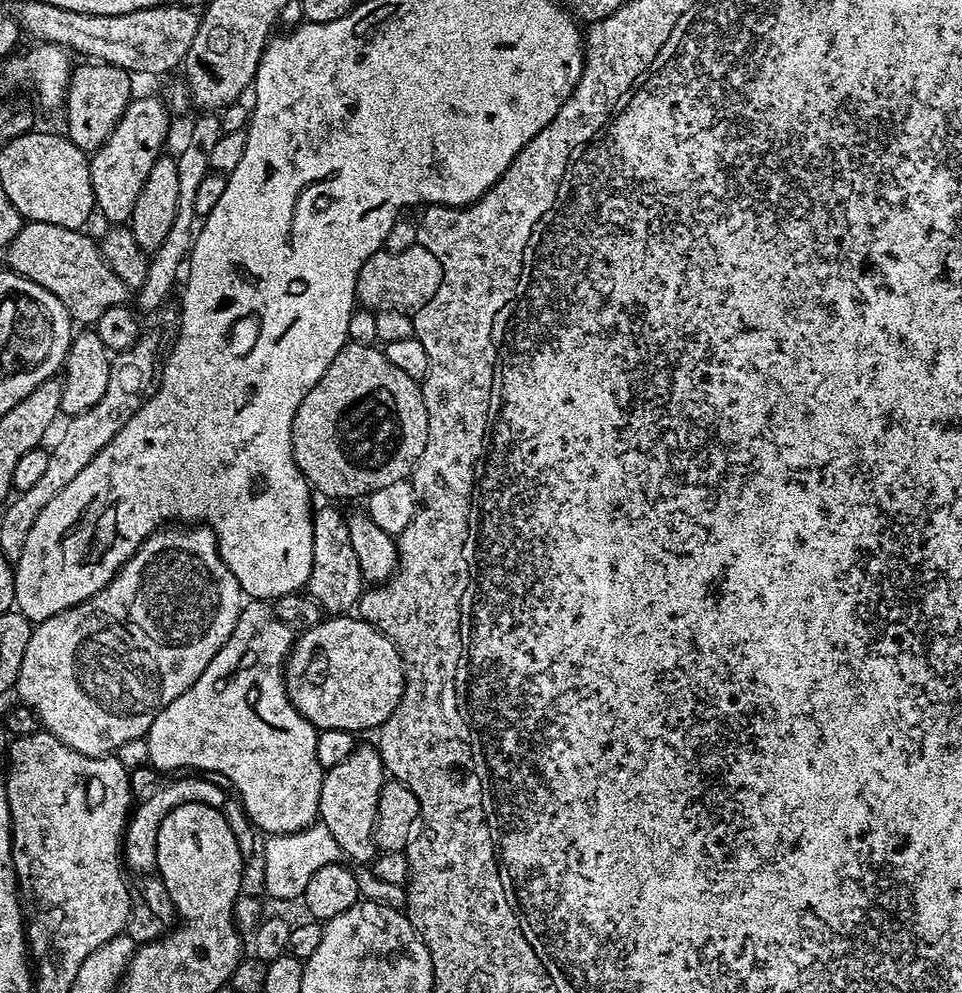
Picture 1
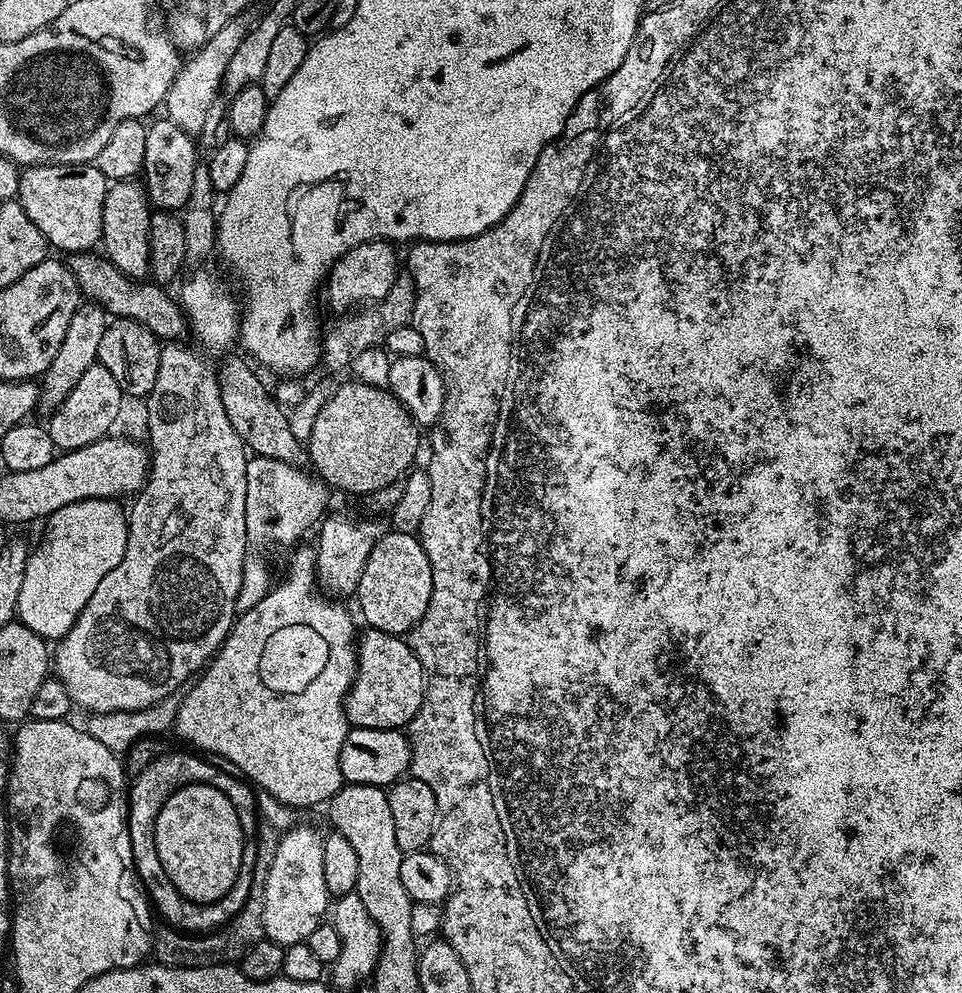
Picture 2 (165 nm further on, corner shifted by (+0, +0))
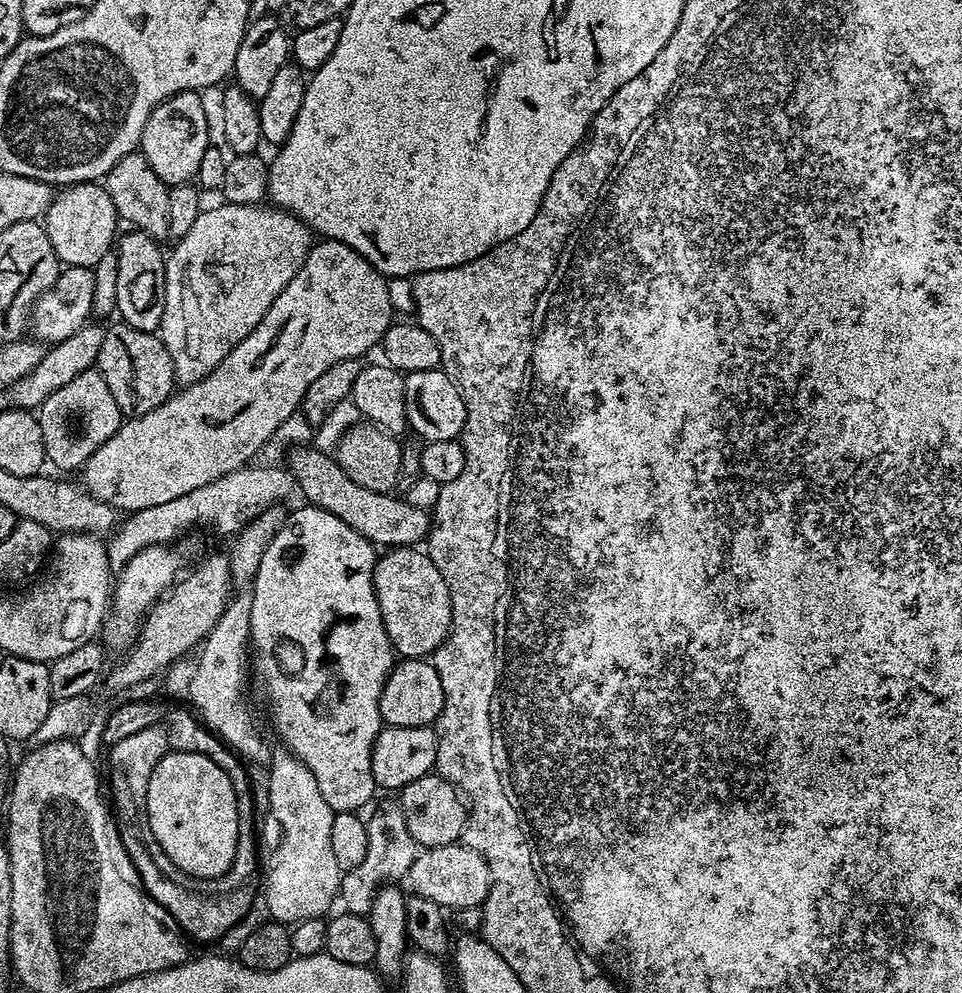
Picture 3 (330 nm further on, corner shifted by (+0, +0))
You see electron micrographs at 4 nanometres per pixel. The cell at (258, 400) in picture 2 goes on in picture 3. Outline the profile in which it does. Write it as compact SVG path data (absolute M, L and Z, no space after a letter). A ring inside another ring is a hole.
M298 446L295 447L288 456L288 469L296 480L297 491L303 494L307 503L314 505L316 508L329 510L336 517L342 518L354 530L358 530L363 537L382 548L393 547L411 547L421 543L431 531L431 517L429 513L420 510L416 506L411 506L407 499L403 497L396 498L394 494L376 492L367 490L364 486L358 486L349 475L345 474L341 466L329 453L324 454L322 451L314 448L315 446Z

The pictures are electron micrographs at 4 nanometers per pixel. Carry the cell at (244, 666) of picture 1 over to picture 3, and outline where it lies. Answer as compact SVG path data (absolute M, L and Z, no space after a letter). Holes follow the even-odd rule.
M305 503L303 507L296 508L293 512L289 511L285 515L283 526L278 530L278 534L274 534L270 546L266 546L266 554L262 554L262 566L258 566L256 579L251 583L254 604L250 615L252 632L250 648L253 653L256 651L256 676L264 683L264 692L268 695L268 708L272 711L272 724L280 735L279 743L289 752L293 752L307 766L310 774L314 774L314 782L318 782L318 790L322 790L322 798L330 802L333 812L360 812L371 802L372 795L378 792L378 785L372 773L372 747L382 727L380 718L382 690L389 672L394 667L392 644L388 641L378 598L372 585L378 548L358 530L352 529L346 522L342 522L342 518L336 517L329 510L316 508L310 503Z

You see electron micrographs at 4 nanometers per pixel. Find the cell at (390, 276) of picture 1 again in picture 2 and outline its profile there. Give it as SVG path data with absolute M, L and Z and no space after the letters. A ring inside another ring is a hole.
M397 275L394 286L390 286L390 294L386 294L386 298L337 319L340 321L328 333L323 333L322 364L325 364L332 372L340 372L343 368L344 371L351 369L354 358L358 358L362 350L381 347L384 340L390 338L392 331L410 323L415 301L416 284L412 281L411 275Z

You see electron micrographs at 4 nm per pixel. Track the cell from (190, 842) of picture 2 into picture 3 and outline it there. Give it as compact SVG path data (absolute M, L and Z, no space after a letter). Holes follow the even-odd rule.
M167 752L154 768L150 776L150 786L146 790L148 803L149 826L147 831L156 839L155 847L164 851L163 859L173 864L180 872L193 876L196 880L207 882L218 879L230 870L234 862L235 850L238 847L238 802L234 794L234 786L230 778L226 778L226 770L218 766L206 754L197 752Z

